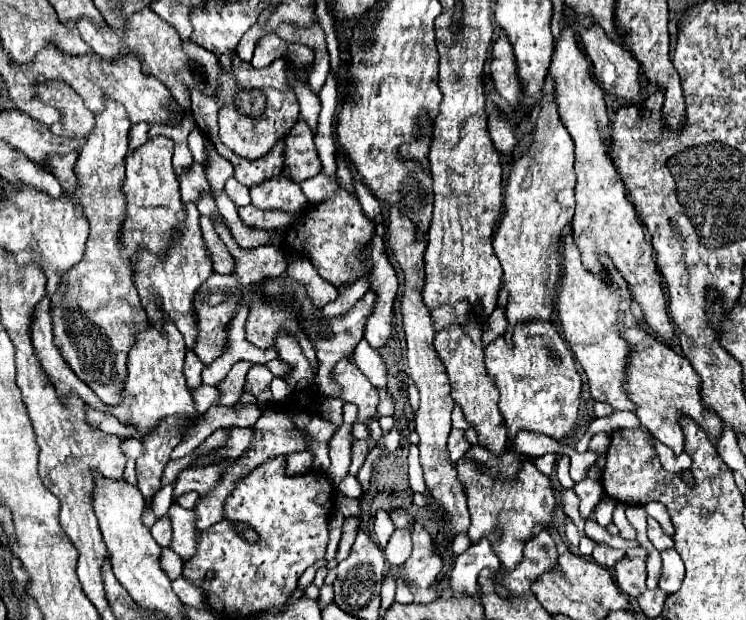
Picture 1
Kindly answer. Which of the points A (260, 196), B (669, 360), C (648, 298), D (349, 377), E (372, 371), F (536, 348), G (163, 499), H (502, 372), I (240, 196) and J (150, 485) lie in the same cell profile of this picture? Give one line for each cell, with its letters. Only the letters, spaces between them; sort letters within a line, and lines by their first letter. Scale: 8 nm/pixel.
A
B
C
D
E
F H
G
I
J

